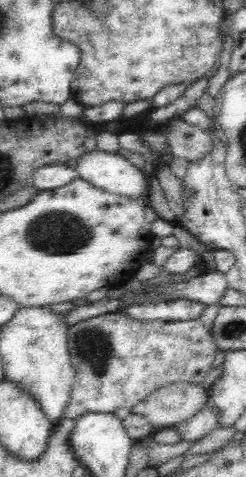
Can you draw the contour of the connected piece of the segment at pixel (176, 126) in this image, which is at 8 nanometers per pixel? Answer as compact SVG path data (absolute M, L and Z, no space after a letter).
M177 116L161 125L163 131L169 135L169 145L174 158L187 160L188 163L201 160L213 148L213 135L209 131L201 130L187 124Z

